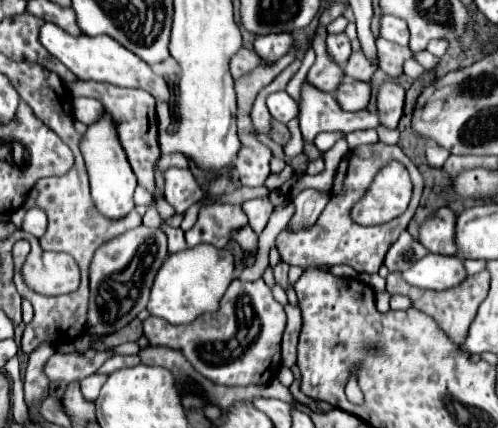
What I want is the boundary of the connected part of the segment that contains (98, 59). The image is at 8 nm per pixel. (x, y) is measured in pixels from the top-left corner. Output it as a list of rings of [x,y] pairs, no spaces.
[[[44,23],[40,29],[40,43],[46,47],[48,53],[52,53],[60,63],[64,63],[78,79],[88,79],[88,81],[106,81],[114,83],[118,87],[140,87],[146,89],[150,95],[160,97],[164,101],[170,101],[170,89],[166,81],[156,75],[146,61],[142,61],[138,55],[122,47],[118,41],[114,41],[108,35],[98,35],[98,37],[72,37],[66,31],[62,31],[54,23]]]

